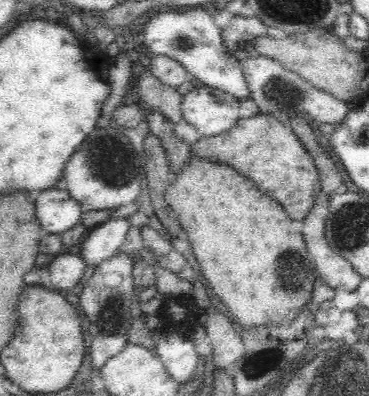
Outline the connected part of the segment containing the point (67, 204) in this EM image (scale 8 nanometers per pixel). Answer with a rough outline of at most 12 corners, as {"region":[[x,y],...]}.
{"region":[[68,190],[35,193],[43,233],[60,234],[78,225],[83,206]]}

